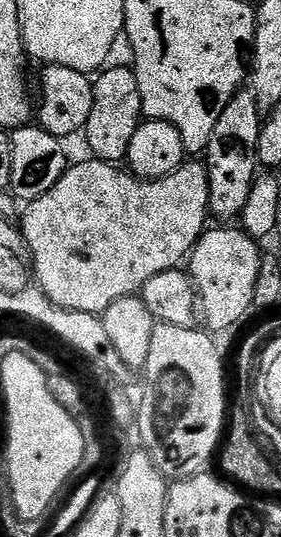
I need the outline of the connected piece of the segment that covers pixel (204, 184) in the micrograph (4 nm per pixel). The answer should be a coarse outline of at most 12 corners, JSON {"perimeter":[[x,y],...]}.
{"perimeter":[[193,159],[70,164],[19,228],[51,303],[101,315],[211,217]]}

